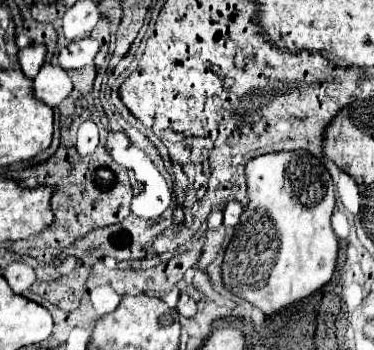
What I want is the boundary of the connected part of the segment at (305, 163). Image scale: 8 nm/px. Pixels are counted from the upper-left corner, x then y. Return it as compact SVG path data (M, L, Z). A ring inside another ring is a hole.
M306 150L272 152L250 160L246 164L246 184L248 204L240 216L236 234L224 252L222 276L226 288L236 296L252 302L264 314L274 314L314 294L334 274L338 256L338 238L330 226L334 210L334 184L322 160Z

